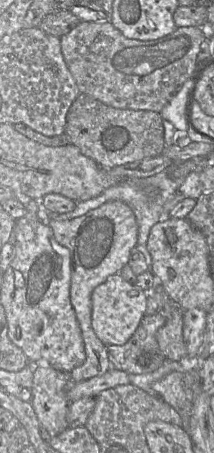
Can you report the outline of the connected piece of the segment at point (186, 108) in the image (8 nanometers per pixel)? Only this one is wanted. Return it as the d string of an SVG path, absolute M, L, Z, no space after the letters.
M196 79L186 81L179 92L164 106L160 115L163 120L171 122L179 130L180 138L187 138L190 122L190 107L192 105Z

